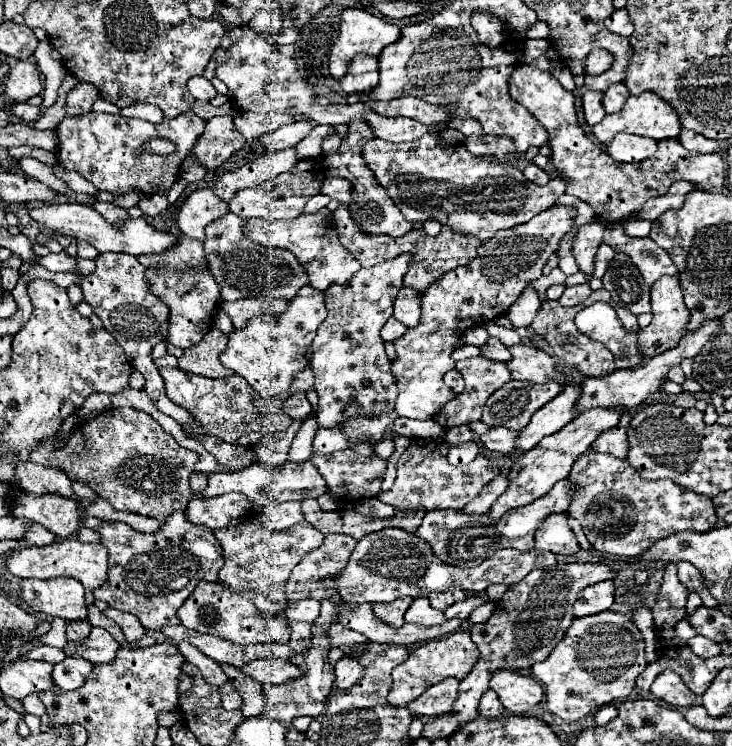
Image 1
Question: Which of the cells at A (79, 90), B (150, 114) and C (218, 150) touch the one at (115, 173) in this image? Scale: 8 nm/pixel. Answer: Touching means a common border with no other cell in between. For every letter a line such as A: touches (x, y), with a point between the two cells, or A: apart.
A: touches (78, 114)
B: touches (142, 118)
C: touches (198, 137)

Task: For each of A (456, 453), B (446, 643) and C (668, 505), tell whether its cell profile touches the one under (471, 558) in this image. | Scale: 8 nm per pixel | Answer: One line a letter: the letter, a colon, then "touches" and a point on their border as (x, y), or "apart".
A: apart
B: apart
C: touches (573, 492)

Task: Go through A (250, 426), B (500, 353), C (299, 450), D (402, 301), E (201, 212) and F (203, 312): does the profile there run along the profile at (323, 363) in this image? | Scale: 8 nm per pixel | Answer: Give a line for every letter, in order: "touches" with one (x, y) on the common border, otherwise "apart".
A: apart
B: apart
C: touches (316, 419)
D: touches (394, 299)
E: apart
F: apart

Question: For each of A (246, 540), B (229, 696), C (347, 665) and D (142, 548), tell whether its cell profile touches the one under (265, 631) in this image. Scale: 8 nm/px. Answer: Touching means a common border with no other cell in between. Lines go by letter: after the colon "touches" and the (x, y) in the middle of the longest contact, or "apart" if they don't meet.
A: touches (240, 591)
B: apart
C: apart
D: touches (188, 597)

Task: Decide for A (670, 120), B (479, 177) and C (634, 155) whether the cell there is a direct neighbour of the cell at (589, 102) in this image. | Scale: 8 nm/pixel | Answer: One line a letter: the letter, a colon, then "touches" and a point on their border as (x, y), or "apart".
A: touches (600, 120)
B: apart
C: apart

